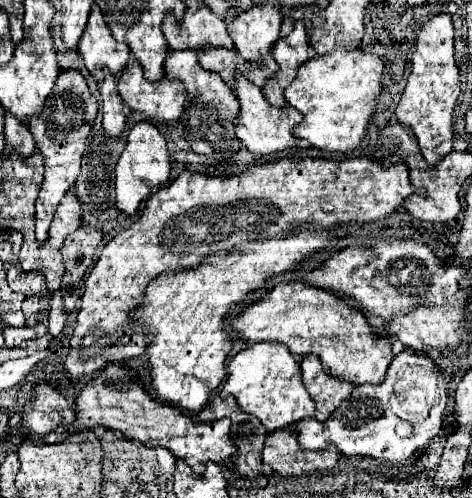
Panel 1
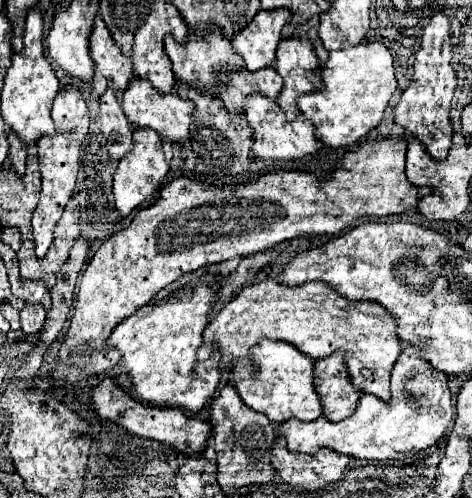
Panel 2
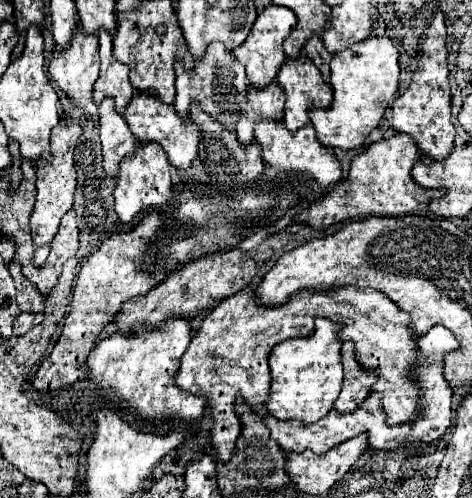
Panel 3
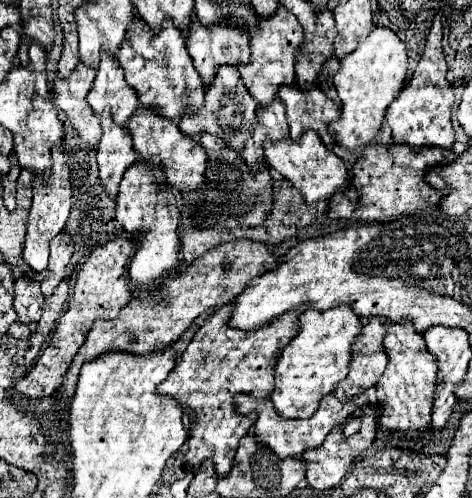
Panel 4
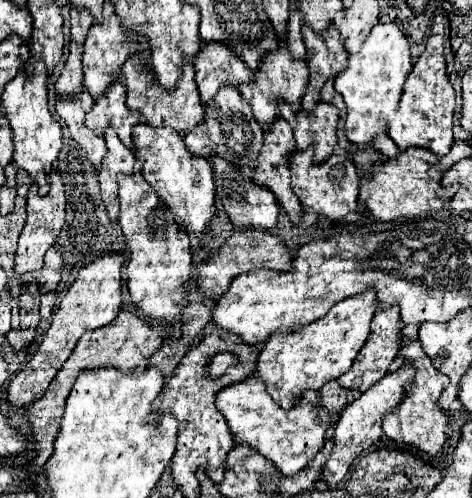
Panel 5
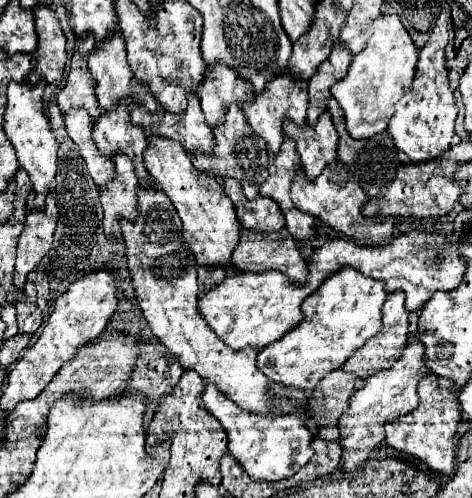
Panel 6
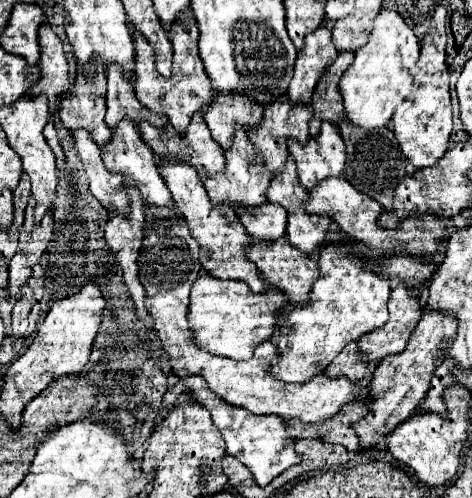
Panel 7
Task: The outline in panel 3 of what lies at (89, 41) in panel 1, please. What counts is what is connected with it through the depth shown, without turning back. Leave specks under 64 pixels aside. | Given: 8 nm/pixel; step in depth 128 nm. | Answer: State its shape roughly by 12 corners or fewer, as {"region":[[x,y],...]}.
{"region":[[98,32],[102,66],[94,84],[102,96],[112,96],[116,110],[130,104],[134,90],[128,66],[112,56],[112,38]]}

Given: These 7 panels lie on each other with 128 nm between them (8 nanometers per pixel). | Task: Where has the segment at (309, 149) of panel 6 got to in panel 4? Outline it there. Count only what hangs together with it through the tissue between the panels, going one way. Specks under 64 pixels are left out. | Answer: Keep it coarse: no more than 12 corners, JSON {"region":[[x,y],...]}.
{"region":[[280,86],[292,140],[314,130],[324,146],[334,144],[328,124],[340,108],[318,86],[306,92]]}

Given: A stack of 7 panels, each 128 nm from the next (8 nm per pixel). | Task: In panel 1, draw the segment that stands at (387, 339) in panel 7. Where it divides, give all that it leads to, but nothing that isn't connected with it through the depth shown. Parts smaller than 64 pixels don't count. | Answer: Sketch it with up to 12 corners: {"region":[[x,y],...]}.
{"region":[[318,356],[300,360],[302,380],[316,402],[316,418],[328,416],[352,394]]}

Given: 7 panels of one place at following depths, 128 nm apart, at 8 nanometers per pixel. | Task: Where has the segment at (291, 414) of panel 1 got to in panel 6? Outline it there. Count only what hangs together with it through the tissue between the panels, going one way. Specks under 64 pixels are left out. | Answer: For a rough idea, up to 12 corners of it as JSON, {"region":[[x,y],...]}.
{"region":[[350,266],[260,350],[260,372],[312,392],[380,332],[380,280]]}

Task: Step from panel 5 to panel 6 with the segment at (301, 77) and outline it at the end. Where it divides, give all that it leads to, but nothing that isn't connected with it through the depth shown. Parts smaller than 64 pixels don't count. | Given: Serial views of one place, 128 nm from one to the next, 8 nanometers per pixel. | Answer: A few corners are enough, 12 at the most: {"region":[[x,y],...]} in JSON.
{"region":[[290,72],[242,106],[274,156],[282,124],[306,124],[308,84]]}

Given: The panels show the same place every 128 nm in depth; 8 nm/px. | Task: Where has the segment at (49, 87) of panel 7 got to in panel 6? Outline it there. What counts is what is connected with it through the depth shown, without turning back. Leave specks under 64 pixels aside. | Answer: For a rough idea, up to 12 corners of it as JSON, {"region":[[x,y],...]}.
{"region":[[46,6],[34,10],[38,48],[28,80],[62,80],[66,36]]}

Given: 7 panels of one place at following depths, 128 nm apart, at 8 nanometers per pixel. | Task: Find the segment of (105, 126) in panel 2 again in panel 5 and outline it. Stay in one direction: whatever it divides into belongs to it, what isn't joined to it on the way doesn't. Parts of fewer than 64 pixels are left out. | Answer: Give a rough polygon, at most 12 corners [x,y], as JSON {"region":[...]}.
{"region":[[106,130],[108,156],[98,170],[110,220],[118,220],[118,174],[132,174],[136,156]]}

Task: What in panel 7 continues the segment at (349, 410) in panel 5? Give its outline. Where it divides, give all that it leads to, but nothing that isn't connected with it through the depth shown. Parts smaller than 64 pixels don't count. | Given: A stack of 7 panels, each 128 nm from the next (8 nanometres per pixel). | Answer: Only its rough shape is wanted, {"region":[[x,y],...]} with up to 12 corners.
{"region":[[424,310],[406,350],[372,376],[362,448],[388,436],[430,390],[456,320]]}

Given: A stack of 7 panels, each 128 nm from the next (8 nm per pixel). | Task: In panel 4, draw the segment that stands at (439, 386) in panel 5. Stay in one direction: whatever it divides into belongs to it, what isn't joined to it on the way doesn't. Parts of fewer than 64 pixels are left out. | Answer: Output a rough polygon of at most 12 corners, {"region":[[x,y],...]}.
{"region":[[384,320],[380,426],[430,430],[436,358],[410,322]]}

